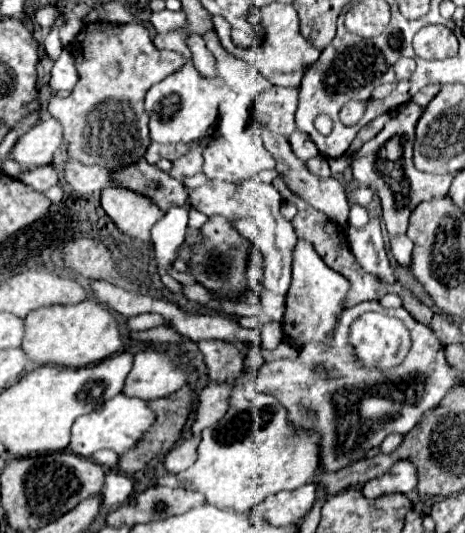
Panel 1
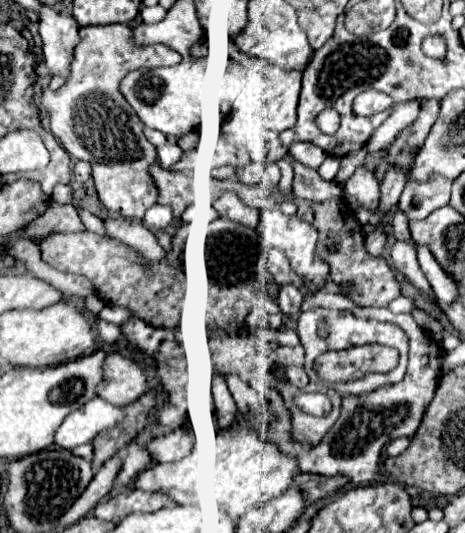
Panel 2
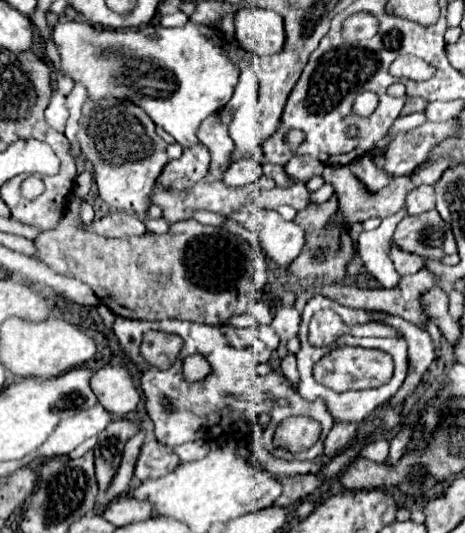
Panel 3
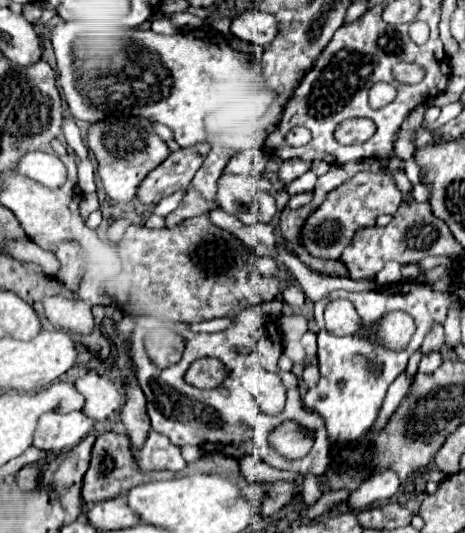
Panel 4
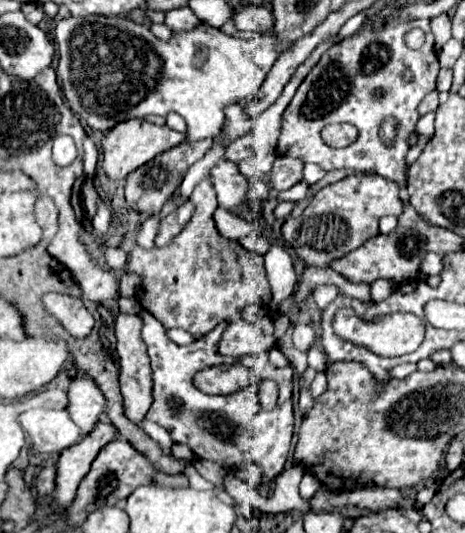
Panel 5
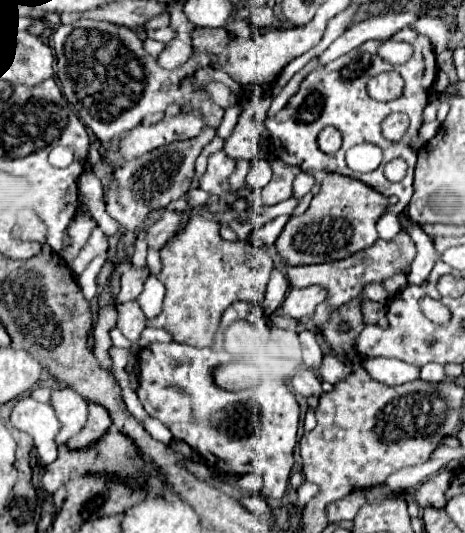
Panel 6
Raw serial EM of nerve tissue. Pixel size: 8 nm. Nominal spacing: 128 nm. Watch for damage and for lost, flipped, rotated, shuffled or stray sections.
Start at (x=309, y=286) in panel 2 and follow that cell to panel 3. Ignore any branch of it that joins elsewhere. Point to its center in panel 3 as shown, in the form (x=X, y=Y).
(x=281, y=241)

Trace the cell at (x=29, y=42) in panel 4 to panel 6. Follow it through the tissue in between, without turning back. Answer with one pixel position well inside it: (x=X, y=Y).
(x=20, y=59)

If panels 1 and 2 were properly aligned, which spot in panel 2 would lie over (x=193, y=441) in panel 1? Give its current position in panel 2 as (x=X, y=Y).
(x=184, y=436)

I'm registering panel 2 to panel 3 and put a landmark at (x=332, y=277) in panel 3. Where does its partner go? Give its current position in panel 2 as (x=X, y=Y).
(x=341, y=271)

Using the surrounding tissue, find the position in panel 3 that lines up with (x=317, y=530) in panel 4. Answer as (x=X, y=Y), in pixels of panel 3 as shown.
(x=321, y=524)

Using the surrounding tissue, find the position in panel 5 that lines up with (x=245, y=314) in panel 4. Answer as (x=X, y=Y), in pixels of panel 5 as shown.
(x=243, y=319)

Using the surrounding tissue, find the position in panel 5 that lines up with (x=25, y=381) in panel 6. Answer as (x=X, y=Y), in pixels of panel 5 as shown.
(x=28, y=381)

